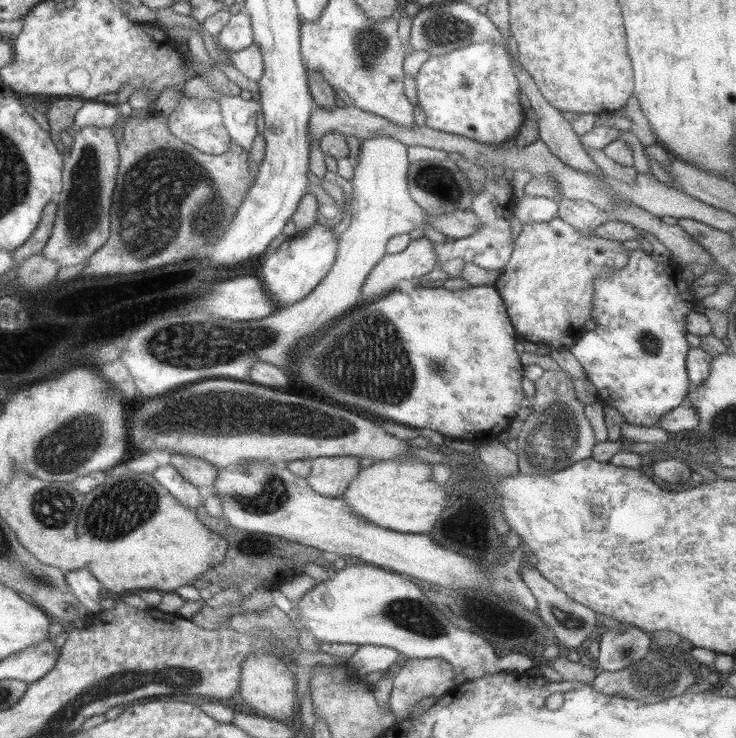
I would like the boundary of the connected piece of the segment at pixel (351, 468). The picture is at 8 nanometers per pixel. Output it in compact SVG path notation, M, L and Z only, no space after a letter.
M348 455L311 459L311 471L305 479L322 496L342 497L361 471L360 459Z

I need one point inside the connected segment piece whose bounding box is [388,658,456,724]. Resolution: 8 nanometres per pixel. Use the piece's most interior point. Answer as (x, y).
(419, 678)

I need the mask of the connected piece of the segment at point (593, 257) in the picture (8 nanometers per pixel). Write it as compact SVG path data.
M560 218L548 220L547 223L526 223L523 224L523 229L520 235L516 238L514 243L514 248L511 254L510 260L506 263L506 266L502 268L501 275L495 282L495 287L500 292L500 296L504 299L507 306L507 313L513 322L513 327L517 332L518 336L526 342L526 344L532 348L539 344L548 345L558 351L565 351L569 349L572 344L580 338L580 335L589 329L591 322L591 310L592 310L592 295L593 295L593 280L598 273L604 271L615 271L616 269L622 268L626 262L628 262L629 252L622 246L622 241L620 240L606 240L605 238L600 238L595 235L595 231L591 232L580 232L576 230L571 224L564 222Z

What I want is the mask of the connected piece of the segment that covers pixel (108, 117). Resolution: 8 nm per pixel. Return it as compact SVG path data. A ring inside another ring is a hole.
M102 99L90 100L85 102L75 114L72 126L75 129L84 129L86 126L111 128L119 118L126 119L118 111L118 105L106 103Z

